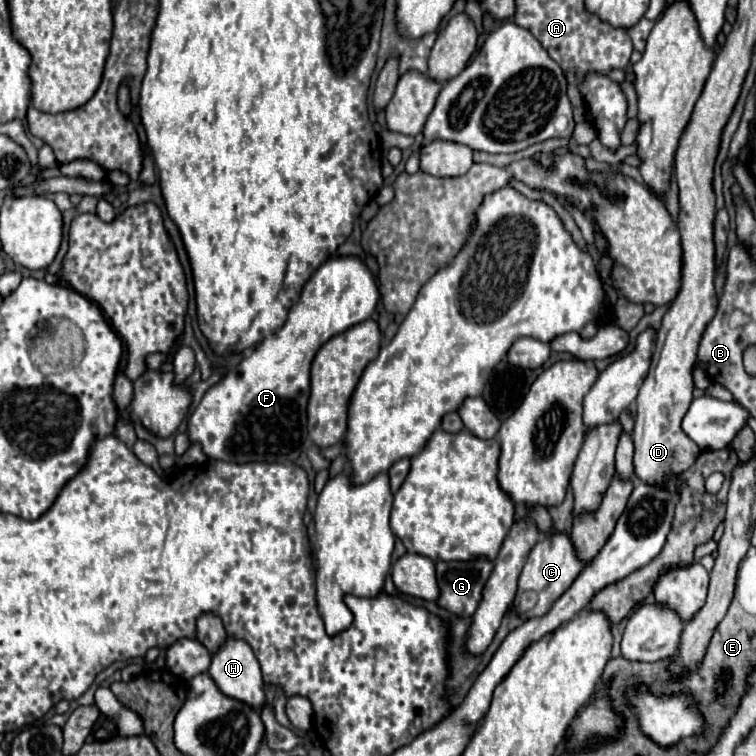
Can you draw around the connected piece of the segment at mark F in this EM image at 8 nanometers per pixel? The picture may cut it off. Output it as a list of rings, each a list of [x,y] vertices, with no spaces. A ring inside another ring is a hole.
[[[332,256],[332,258],[328,258],[328,260],[310,276],[310,280],[304,284],[302,294],[300,294],[300,300],[292,306],[286,324],[284,324],[274,336],[270,336],[270,340],[262,340],[262,342],[258,344],[258,348],[254,348],[252,354],[248,354],[248,356],[236,366],[236,372],[226,374],[226,376],[222,378],[220,384],[212,386],[212,388],[204,394],[202,402],[198,404],[198,408],[194,410],[194,414],[192,414],[190,420],[188,420],[188,436],[190,436],[190,442],[200,442],[204,454],[206,454],[208,458],[212,458],[212,460],[230,460],[230,462],[236,462],[236,464],[242,464],[242,462],[280,462],[280,464],[294,464],[296,458],[300,456],[302,440],[304,440],[304,436],[306,436],[306,404],[308,404],[308,398],[310,398],[310,364],[312,364],[312,360],[314,360],[318,348],[320,348],[326,340],[330,340],[332,336],[336,336],[338,332],[344,332],[346,328],[350,328],[350,326],[354,326],[354,324],[358,324],[358,322],[362,322],[362,320],[368,320],[368,318],[372,316],[372,312],[374,312],[378,300],[380,300],[380,290],[378,290],[378,286],[376,286],[376,278],[374,278],[374,274],[370,272],[370,268],[368,268],[358,256]]]

